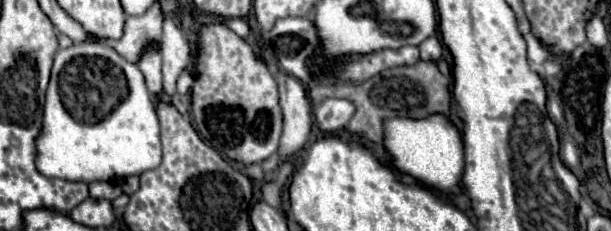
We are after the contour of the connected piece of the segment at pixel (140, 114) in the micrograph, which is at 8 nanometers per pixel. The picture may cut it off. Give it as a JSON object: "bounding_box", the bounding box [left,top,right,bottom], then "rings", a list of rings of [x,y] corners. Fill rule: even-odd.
{"bounding_box":[36,42,160,182],"rings":[[[102,42],[72,44],[54,56],[52,76],[48,84],[48,100],[44,102],[42,130],[36,138],[36,170],[46,178],[62,178],[72,182],[118,182],[128,176],[140,176],[160,164],[160,124],[156,106],[146,90],[144,76],[136,64],[120,58],[116,50]]]}

